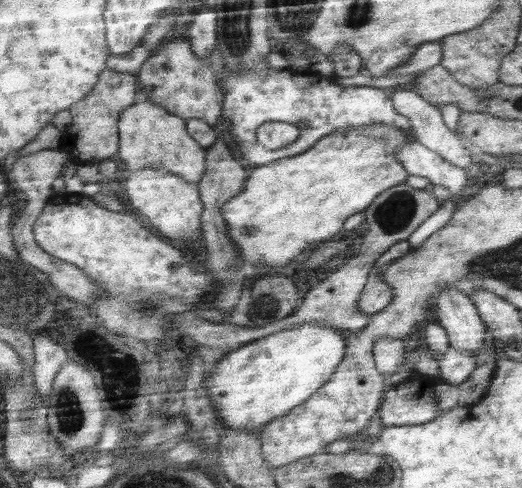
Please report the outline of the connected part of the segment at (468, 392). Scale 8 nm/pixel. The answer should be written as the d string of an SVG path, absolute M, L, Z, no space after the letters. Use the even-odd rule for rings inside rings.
M489 356L484 364L481 364L472 374L459 385L447 385L437 382L433 385L433 391L438 398L440 407L439 416L450 412L453 408L468 407L483 398L492 382L495 372L495 357Z

